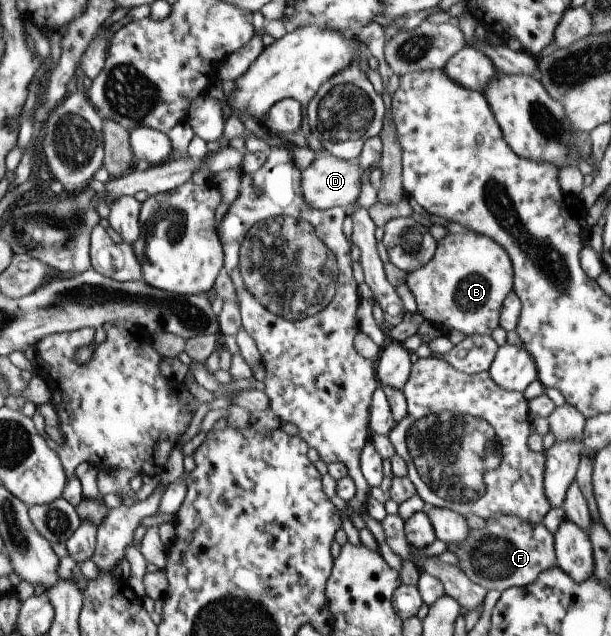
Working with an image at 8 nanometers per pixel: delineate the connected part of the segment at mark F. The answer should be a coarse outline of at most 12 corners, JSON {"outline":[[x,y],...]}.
{"outline":[[494,515],[449,542],[484,590],[529,585],[557,566],[553,534]]}

